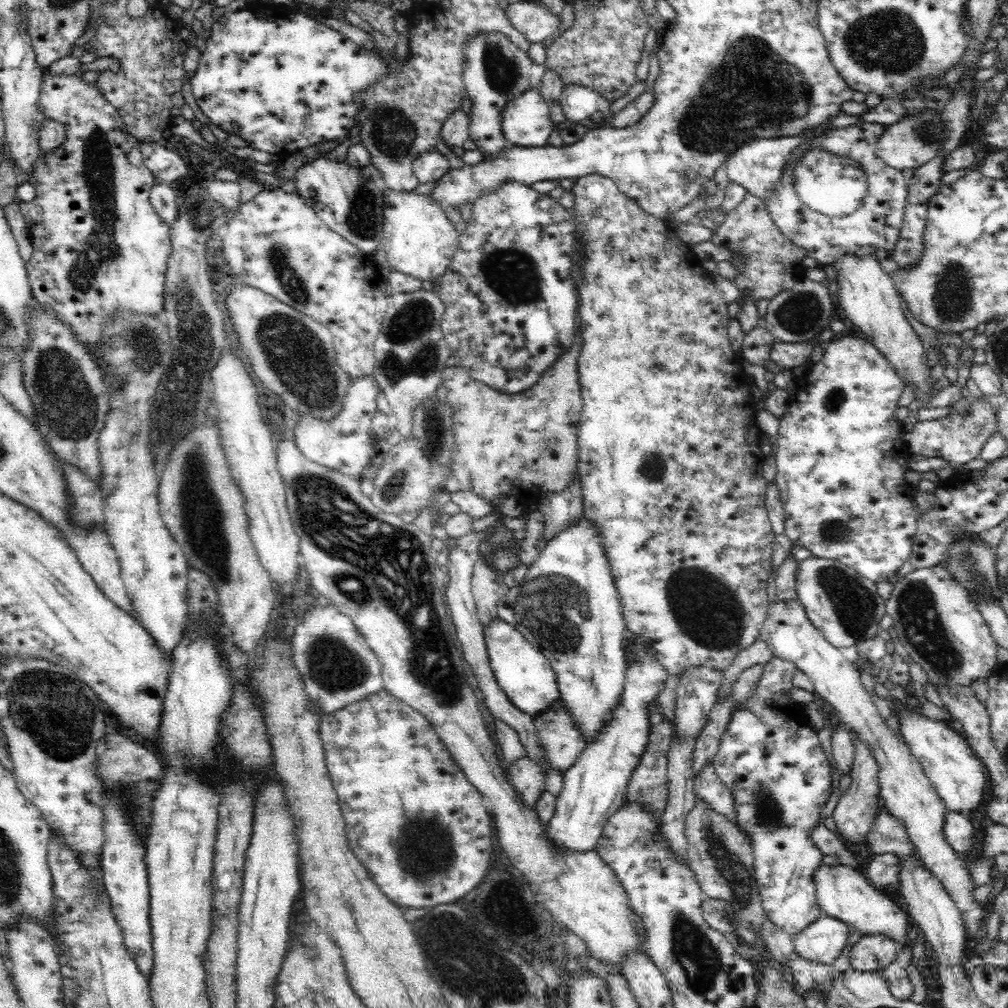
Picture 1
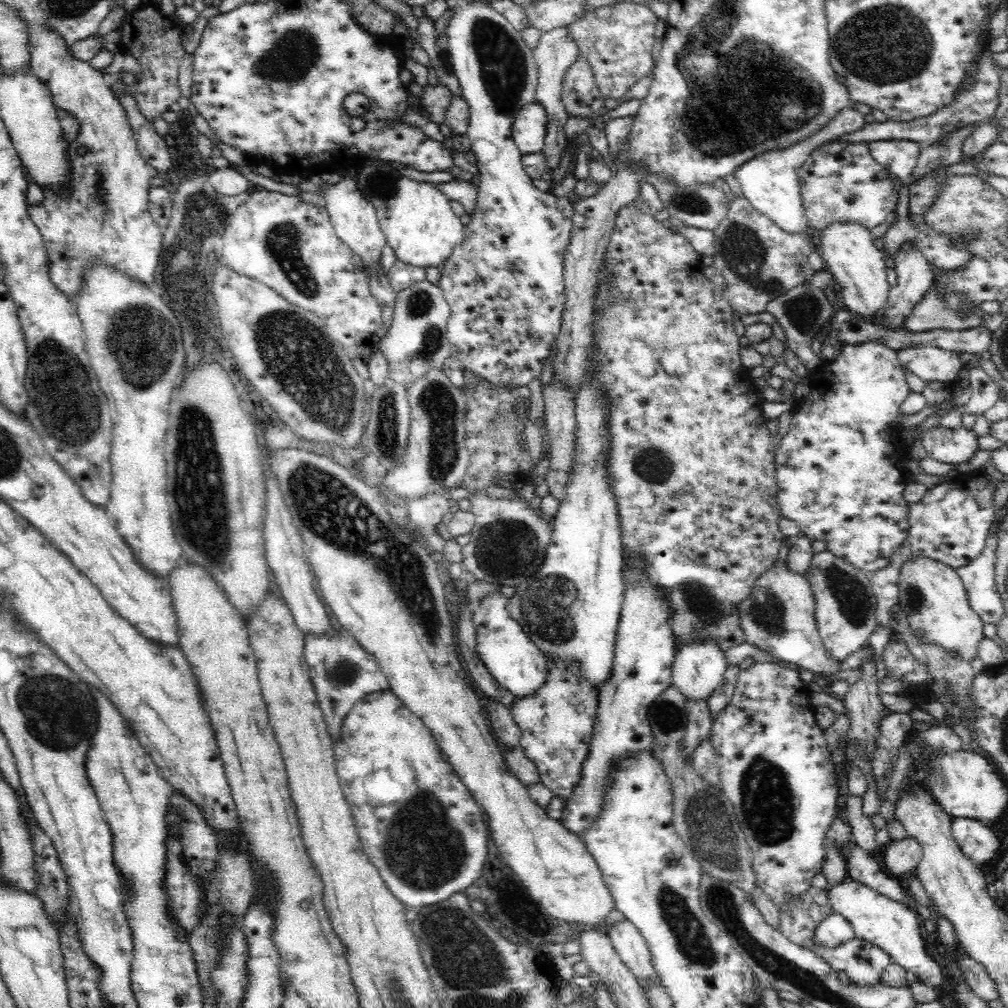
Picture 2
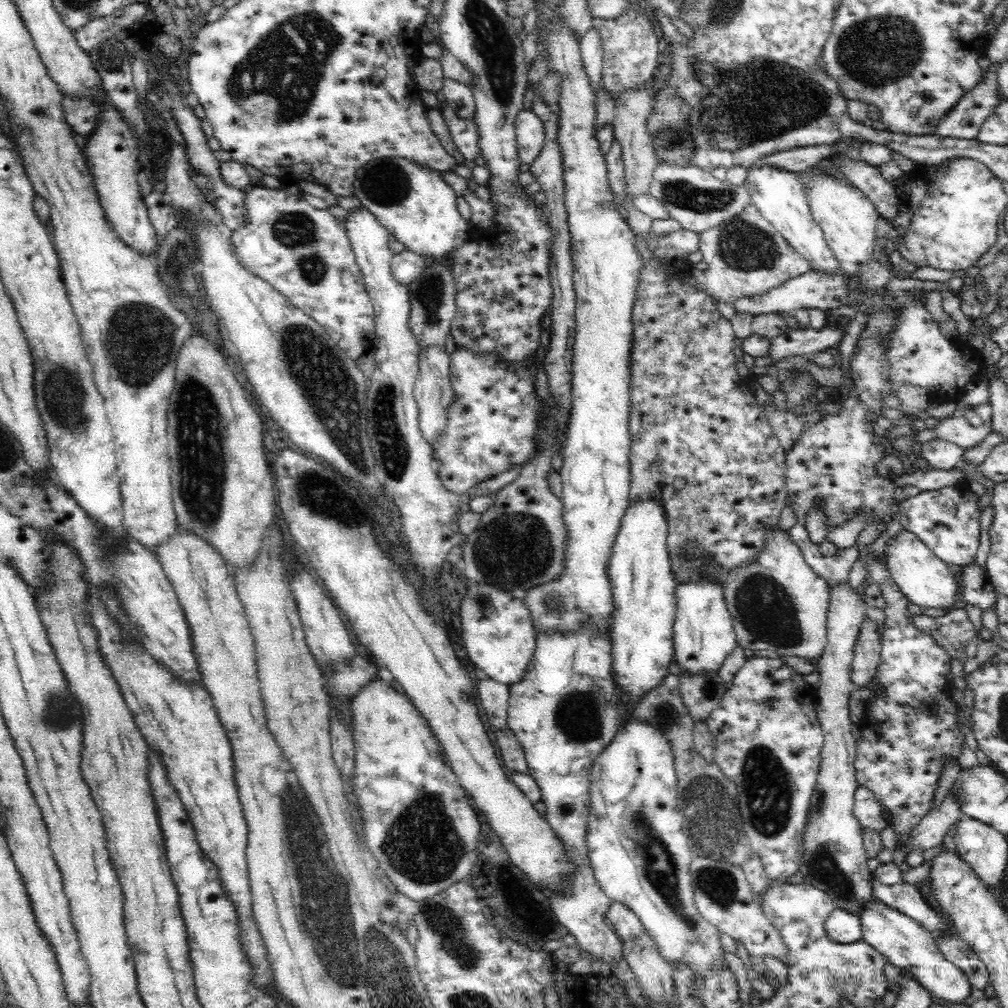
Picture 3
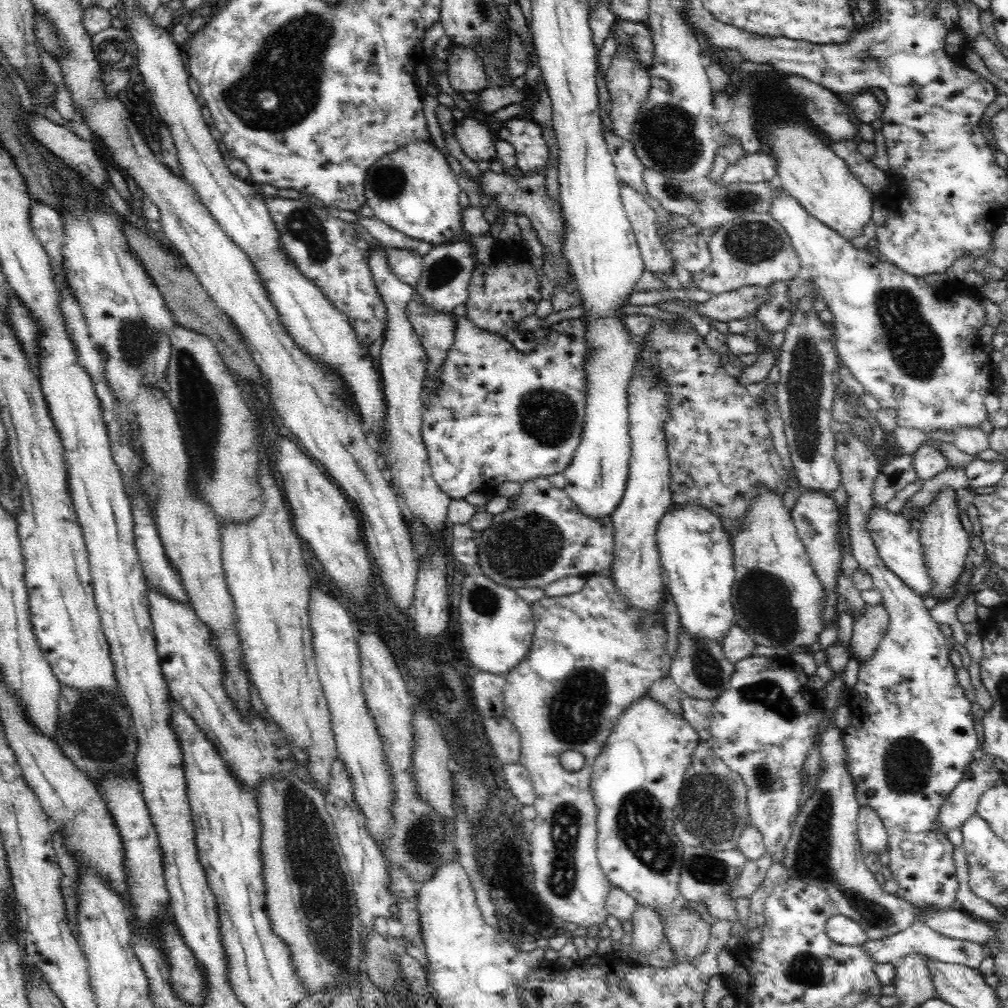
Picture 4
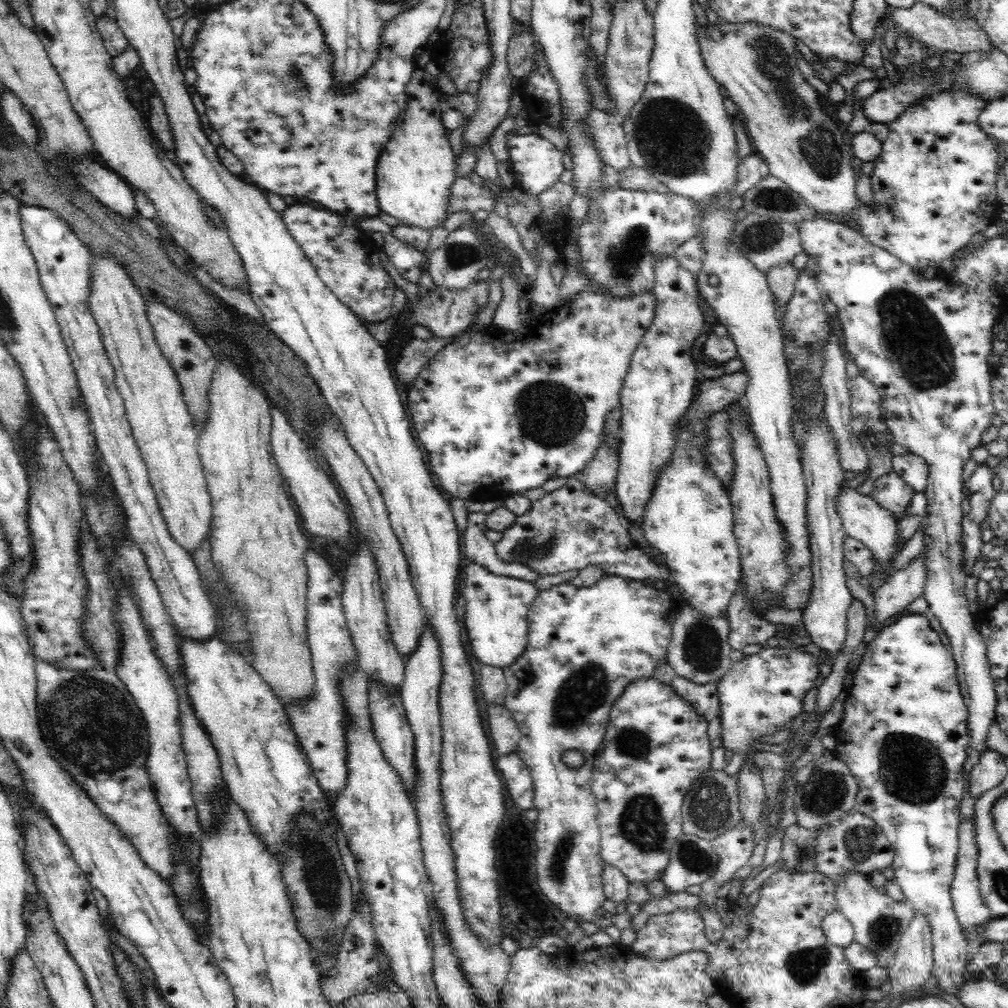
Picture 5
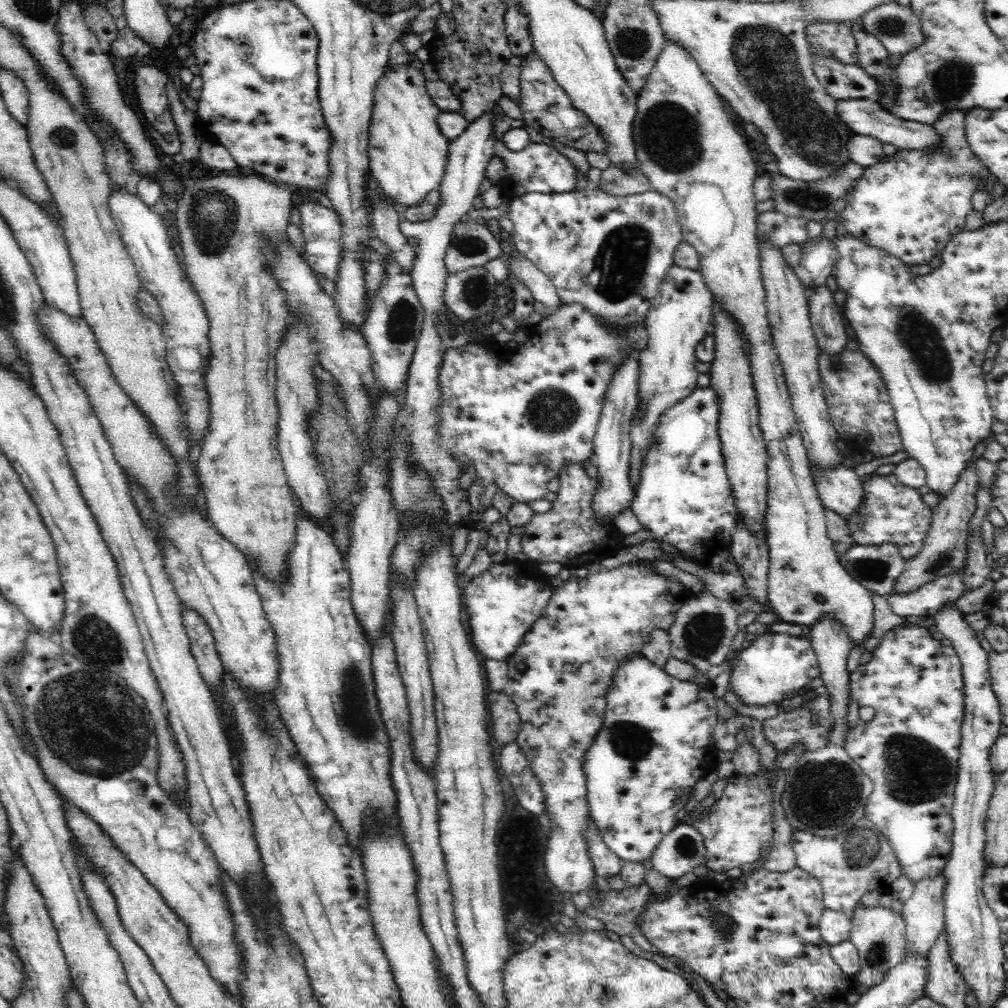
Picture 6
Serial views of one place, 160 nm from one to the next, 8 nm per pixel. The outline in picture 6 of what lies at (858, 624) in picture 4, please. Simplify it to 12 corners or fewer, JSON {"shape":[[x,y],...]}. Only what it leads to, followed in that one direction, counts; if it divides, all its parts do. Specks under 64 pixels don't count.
{"shape":[[967,466],[931,510],[922,548],[890,595],[964,566],[978,485]]}

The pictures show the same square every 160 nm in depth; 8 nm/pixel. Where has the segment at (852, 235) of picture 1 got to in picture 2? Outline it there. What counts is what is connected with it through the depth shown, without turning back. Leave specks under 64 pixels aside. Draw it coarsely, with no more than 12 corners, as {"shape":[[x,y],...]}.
{"shape":[[868,142],[820,150],[840,170],[798,168],[806,232],[832,223],[866,231],[894,212],[900,185]]}

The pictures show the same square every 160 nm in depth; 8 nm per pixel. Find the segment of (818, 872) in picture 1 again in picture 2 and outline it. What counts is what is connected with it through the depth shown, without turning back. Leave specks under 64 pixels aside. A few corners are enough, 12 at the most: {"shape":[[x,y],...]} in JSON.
{"shape":[[850,879],[832,913],[920,981],[942,986],[911,907]]}

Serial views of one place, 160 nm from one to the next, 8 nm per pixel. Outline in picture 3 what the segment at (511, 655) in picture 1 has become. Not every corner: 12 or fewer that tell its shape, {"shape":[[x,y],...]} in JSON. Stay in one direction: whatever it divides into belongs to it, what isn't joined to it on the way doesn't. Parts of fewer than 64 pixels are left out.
{"shape":[[471,581],[464,652],[500,684],[521,681],[536,631],[523,600]]}

